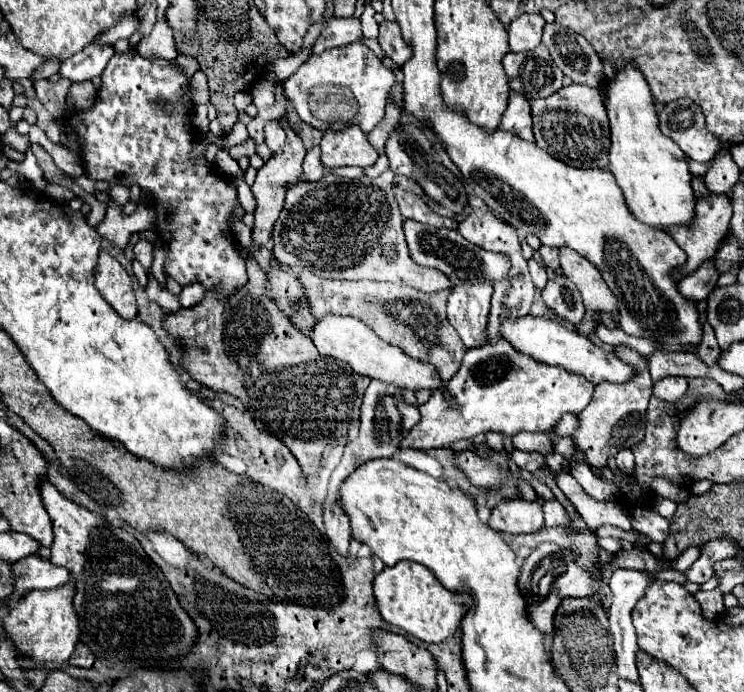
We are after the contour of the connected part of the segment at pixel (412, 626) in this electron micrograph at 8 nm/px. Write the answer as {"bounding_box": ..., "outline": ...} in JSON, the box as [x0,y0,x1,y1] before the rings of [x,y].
{"bounding_box":[375,560,473,644],"outline":[[[407,560],[397,562],[395,566],[385,568],[381,574],[377,574],[375,598],[381,616],[389,624],[401,628],[403,632],[409,632],[427,644],[443,642],[445,638],[453,636],[461,628],[461,620],[469,612],[469,606],[473,606],[469,592],[445,590],[429,568]]]}

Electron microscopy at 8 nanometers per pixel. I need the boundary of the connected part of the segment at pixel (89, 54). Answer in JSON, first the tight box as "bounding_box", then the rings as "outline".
{"bounding_box":[59,42,115,82],"outline":[[[91,42],[81,52],[73,54],[69,60],[65,60],[61,64],[59,74],[63,78],[73,80],[73,82],[91,80],[93,76],[99,76],[101,70],[105,70],[105,66],[107,66],[107,62],[111,60],[113,54],[115,54],[115,50],[113,50],[111,44]]]}

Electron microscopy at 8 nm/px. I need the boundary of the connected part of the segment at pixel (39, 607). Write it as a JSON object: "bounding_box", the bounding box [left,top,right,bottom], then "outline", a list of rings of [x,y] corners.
{"bounding_box":[3,586,79,664],"outline":[[[59,586],[53,590],[31,590],[3,618],[3,632],[13,642],[21,656],[35,662],[65,664],[75,642],[79,640],[79,622],[73,610],[75,586]]]}

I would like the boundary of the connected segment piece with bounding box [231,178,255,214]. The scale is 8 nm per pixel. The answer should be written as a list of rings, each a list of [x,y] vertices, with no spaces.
[[[231,178],[231,180],[237,184],[237,190],[239,190],[239,198],[241,198],[243,208],[245,208],[249,214],[253,214],[253,212],[255,212],[255,198],[253,198],[251,188],[249,188],[247,182],[241,180],[241,178]]]

